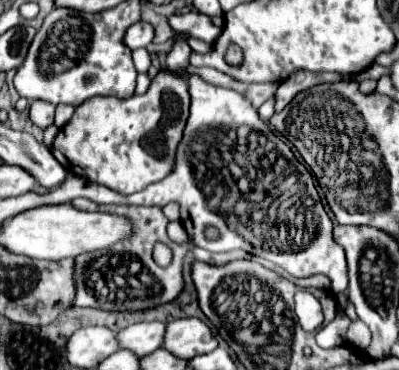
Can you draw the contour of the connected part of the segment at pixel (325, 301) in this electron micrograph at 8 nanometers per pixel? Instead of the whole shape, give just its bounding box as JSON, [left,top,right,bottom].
[310,288,336,324]

